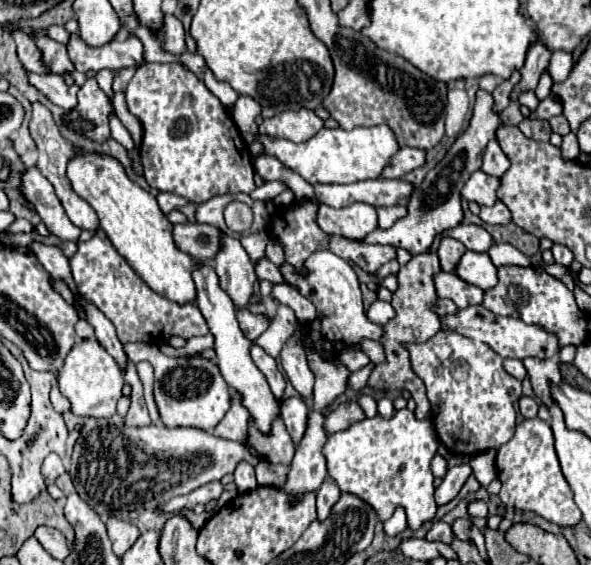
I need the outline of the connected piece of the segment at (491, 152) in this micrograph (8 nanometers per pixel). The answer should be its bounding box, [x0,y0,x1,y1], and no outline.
[482,139,510,177]

